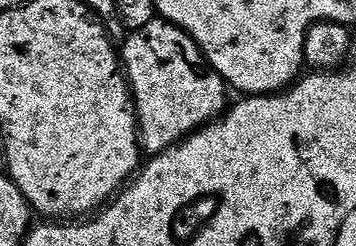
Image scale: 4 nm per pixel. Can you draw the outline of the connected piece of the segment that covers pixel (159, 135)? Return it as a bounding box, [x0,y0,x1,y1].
[123,19,230,154]

